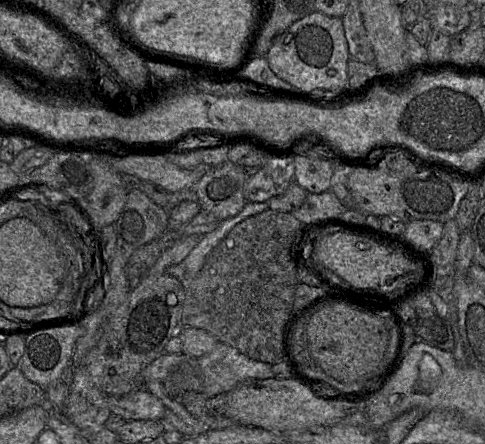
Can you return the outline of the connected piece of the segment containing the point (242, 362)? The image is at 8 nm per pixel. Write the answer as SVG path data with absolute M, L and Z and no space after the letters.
M218 342L211 352L197 360L207 399L228 393L246 380L274 377L272 365L254 360L223 342Z

